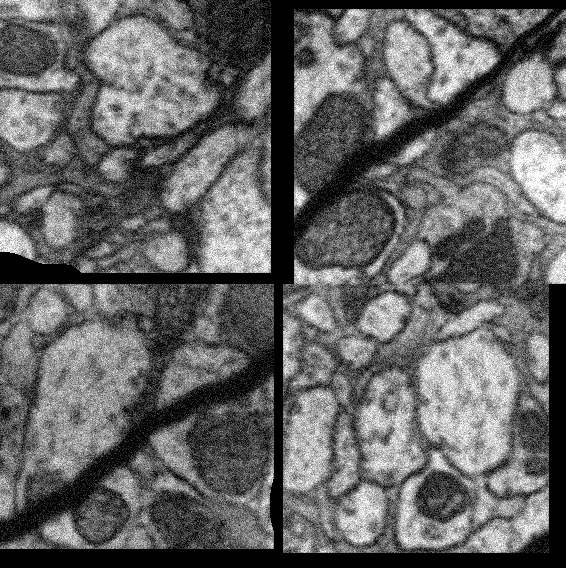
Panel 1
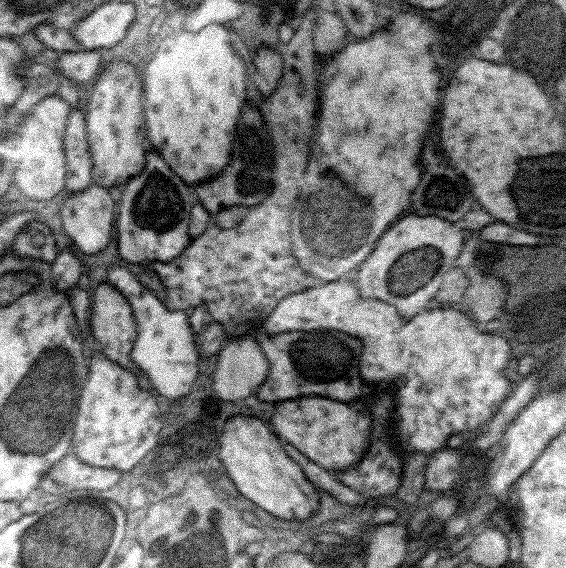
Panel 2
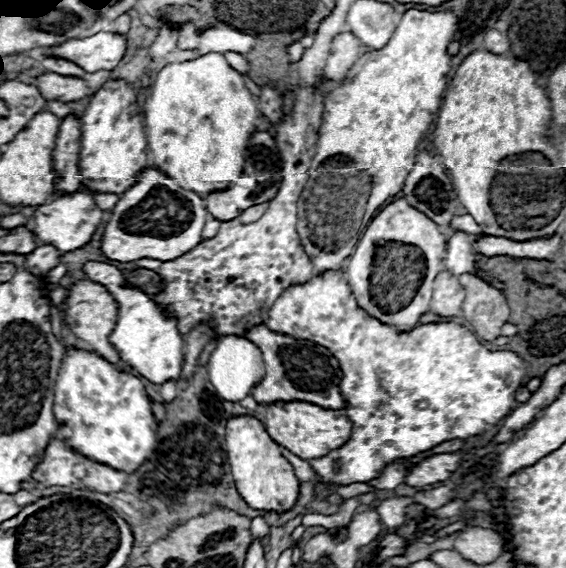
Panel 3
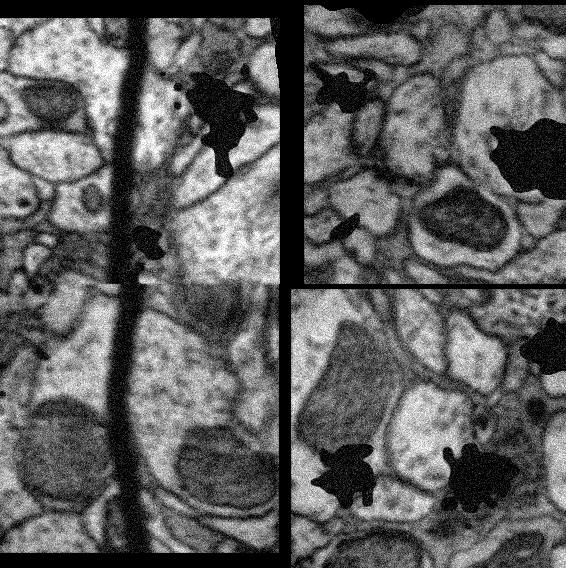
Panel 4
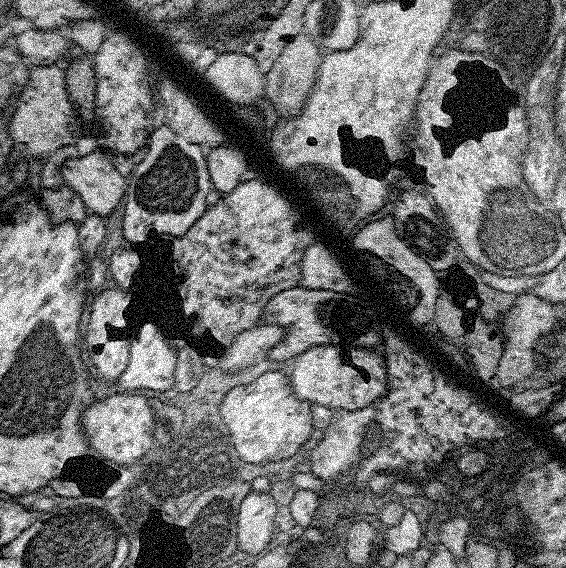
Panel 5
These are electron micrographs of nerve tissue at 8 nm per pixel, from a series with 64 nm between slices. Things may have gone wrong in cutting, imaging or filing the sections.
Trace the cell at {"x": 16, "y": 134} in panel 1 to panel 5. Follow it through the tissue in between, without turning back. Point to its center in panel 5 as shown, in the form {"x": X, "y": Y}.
{"x": 348, "y": 377}

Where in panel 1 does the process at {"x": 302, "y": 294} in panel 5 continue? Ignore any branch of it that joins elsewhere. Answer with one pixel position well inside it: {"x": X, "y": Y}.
{"x": 6, "y": 55}

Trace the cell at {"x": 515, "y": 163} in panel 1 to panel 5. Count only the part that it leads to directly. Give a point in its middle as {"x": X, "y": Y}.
{"x": 269, "y": 430}

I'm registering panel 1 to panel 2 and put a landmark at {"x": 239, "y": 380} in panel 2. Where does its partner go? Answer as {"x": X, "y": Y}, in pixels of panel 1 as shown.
{"x": 529, "y": 94}

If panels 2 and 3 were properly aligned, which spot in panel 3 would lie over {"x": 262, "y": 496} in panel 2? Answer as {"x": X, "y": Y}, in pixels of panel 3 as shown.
{"x": 267, "y": 502}

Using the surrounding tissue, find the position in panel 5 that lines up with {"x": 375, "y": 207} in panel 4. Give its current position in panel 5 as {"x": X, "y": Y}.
{"x": 107, "y": 191}

